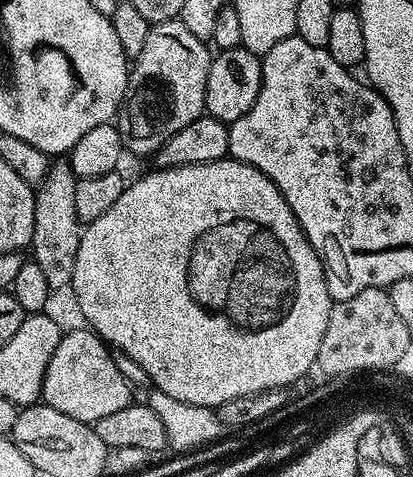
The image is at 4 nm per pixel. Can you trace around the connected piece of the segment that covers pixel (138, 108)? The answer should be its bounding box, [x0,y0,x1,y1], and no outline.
[116,18,211,156]

